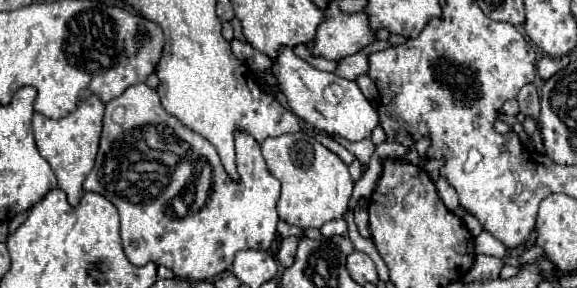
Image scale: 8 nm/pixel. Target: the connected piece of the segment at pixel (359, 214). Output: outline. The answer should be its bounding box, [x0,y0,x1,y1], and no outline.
[354,198,370,238]

